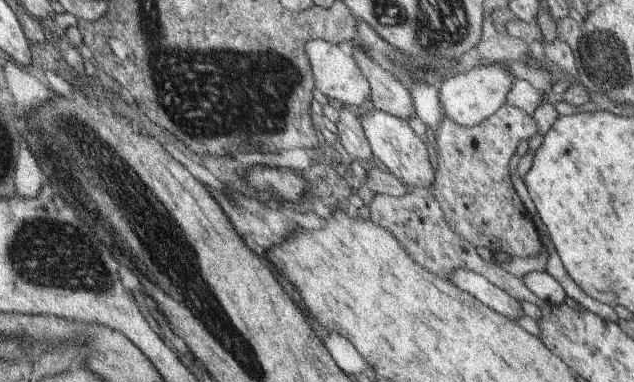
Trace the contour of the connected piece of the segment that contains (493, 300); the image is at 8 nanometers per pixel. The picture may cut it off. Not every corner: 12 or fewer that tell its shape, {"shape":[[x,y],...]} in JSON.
{"shape":[[466,268],[446,279],[498,315],[513,320],[518,301]]}

